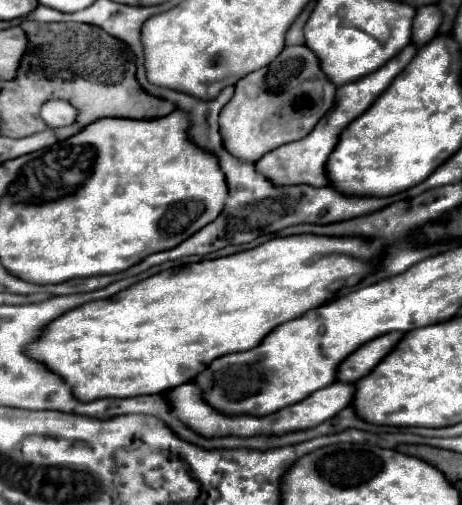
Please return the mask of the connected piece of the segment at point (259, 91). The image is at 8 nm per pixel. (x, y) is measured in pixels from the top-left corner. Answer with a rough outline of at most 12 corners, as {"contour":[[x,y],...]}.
{"contour":[[307,46],[235,84],[225,148],[257,162],[305,138],[337,88]]}

